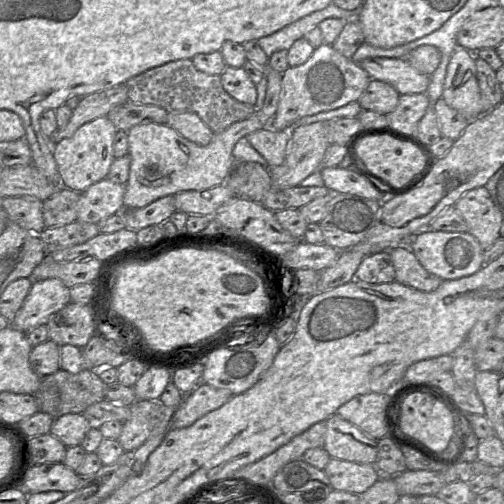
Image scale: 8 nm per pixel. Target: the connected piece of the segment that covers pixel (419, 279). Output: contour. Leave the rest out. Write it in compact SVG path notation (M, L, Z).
M407 245L386 251L390 251L392 257L395 281L424 292L435 291L444 281L428 272Z

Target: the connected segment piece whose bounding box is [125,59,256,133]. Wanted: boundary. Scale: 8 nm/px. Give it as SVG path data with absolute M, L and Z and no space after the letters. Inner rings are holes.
M180 59L148 69L125 82L128 101L156 105L168 112L194 112L210 129L220 132L233 123L249 117L256 106L240 102L223 88L220 75L198 70L191 59Z

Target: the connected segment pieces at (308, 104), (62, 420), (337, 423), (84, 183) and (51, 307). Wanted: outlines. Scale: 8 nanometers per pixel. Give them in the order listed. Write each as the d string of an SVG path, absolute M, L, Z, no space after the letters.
M323 43L314 49L306 62L295 67L288 66L282 73L279 103L269 128L290 131L303 117L357 102L370 80L368 73L359 64Z
M65 414L54 419L50 434L69 448L80 446L90 428L90 420L83 414Z
M337 414L325 422L326 434L323 448L331 458L362 464L375 464L379 440L368 437L356 425Z
M108 116L98 117L80 126L72 136L58 140L53 145L60 185L76 192L83 192L91 185L105 179L114 157L114 138L118 129Z
M49 278L41 281L33 281L31 289L21 308L14 319L9 321L9 323L19 331L29 332L40 325L47 325L50 317L70 302L70 288L68 288L60 279Z

